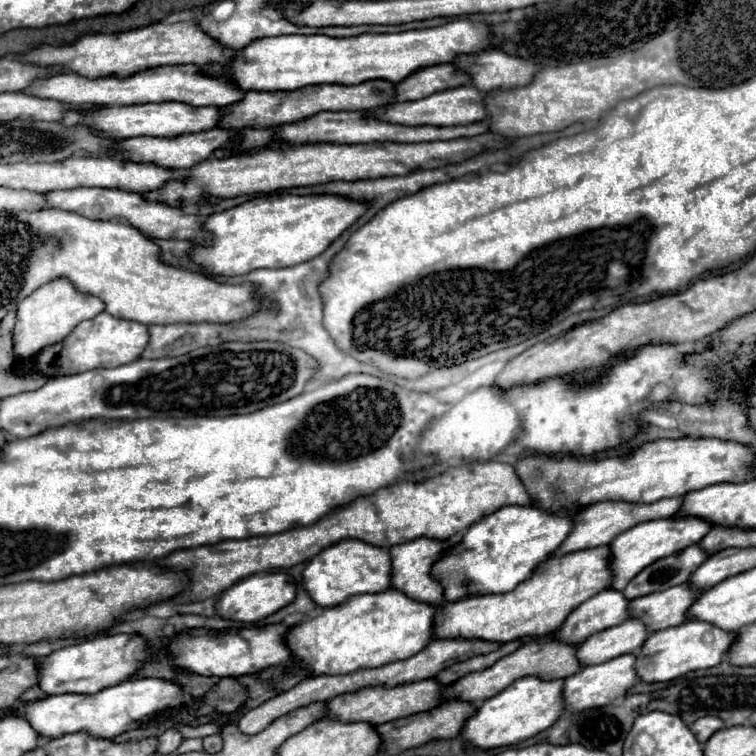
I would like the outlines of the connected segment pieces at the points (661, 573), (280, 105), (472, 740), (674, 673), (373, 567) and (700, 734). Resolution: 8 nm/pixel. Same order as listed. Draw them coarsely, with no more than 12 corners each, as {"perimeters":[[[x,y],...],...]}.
{"perimeters":[[[700,544],[646,566],[624,588],[634,600],[690,582],[706,560]],[[394,84],[246,92],[222,128],[296,124],[324,110],[378,110]],[[516,680],[486,700],[462,736],[514,746],[566,712],[564,680]],[[692,620],[650,634],[644,682],[718,666],[734,632]],[[342,540],[316,554],[304,588],[318,606],[390,588],[390,552]],[[704,716],[692,724],[692,732],[704,744],[724,724],[718,716]]]}

